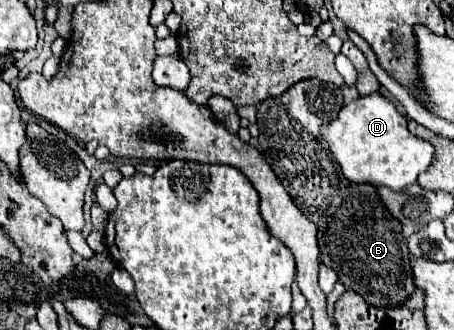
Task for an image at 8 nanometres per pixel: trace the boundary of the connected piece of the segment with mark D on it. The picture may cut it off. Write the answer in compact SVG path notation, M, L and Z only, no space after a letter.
M377 92L343 106L339 116L325 128L325 140L349 182L367 182L391 190L403 190L413 184L433 158L433 146L415 138L407 130L407 118L389 98Z

